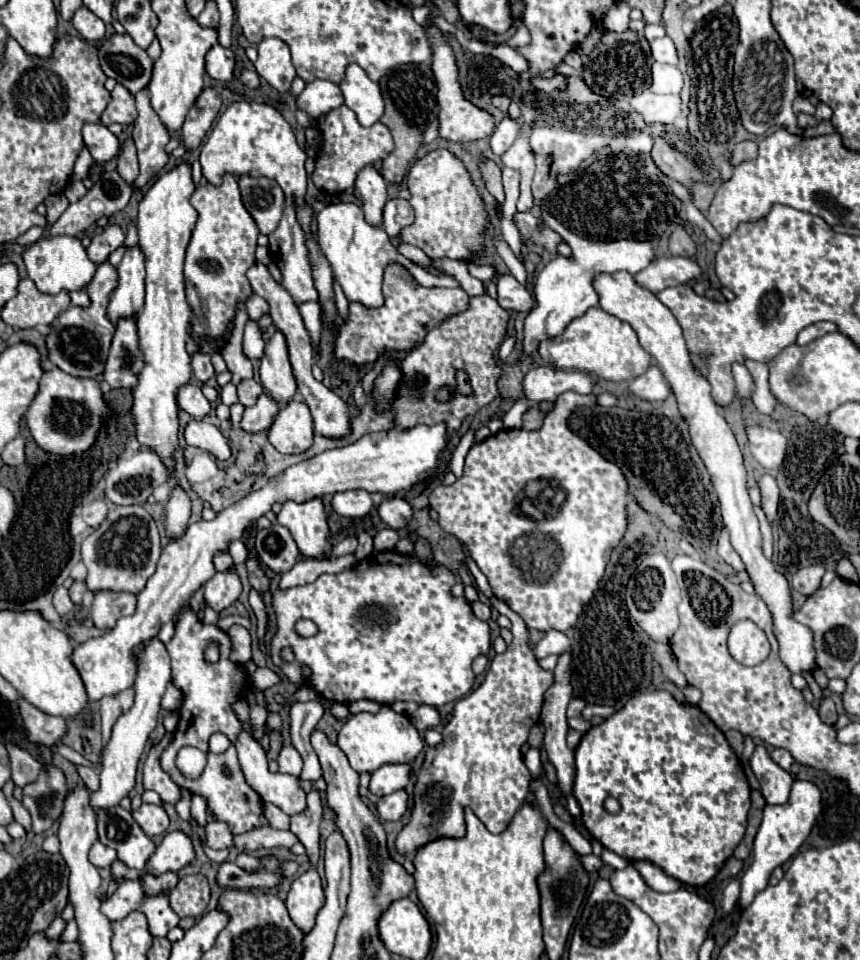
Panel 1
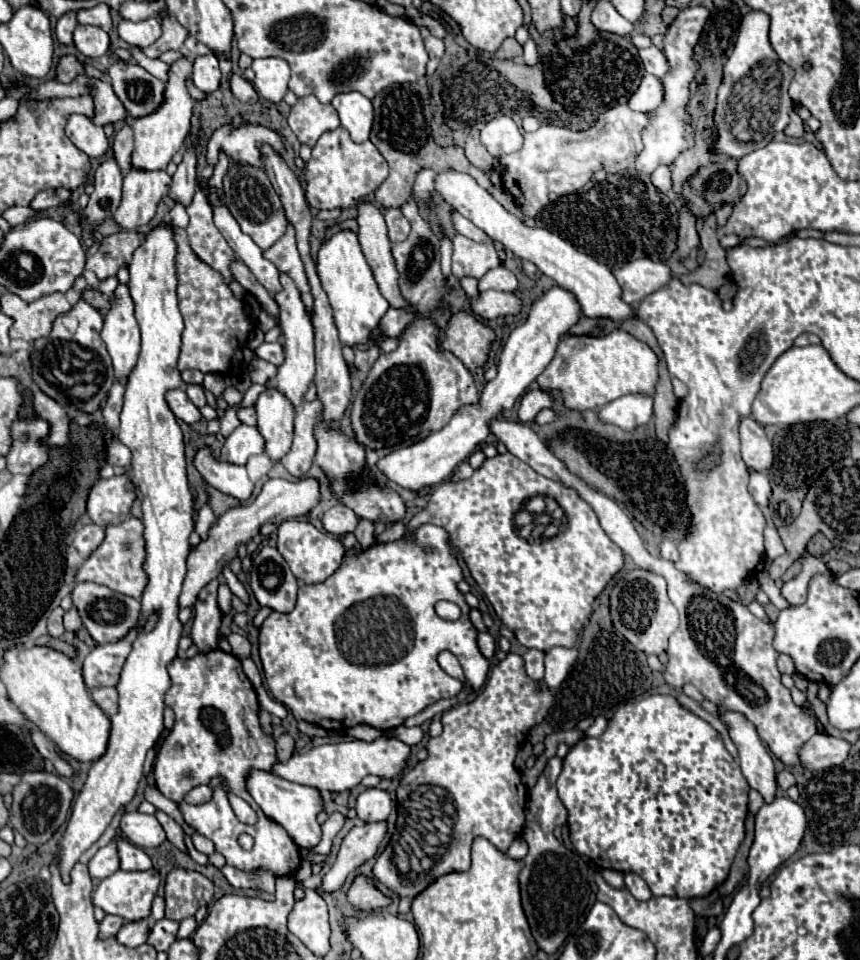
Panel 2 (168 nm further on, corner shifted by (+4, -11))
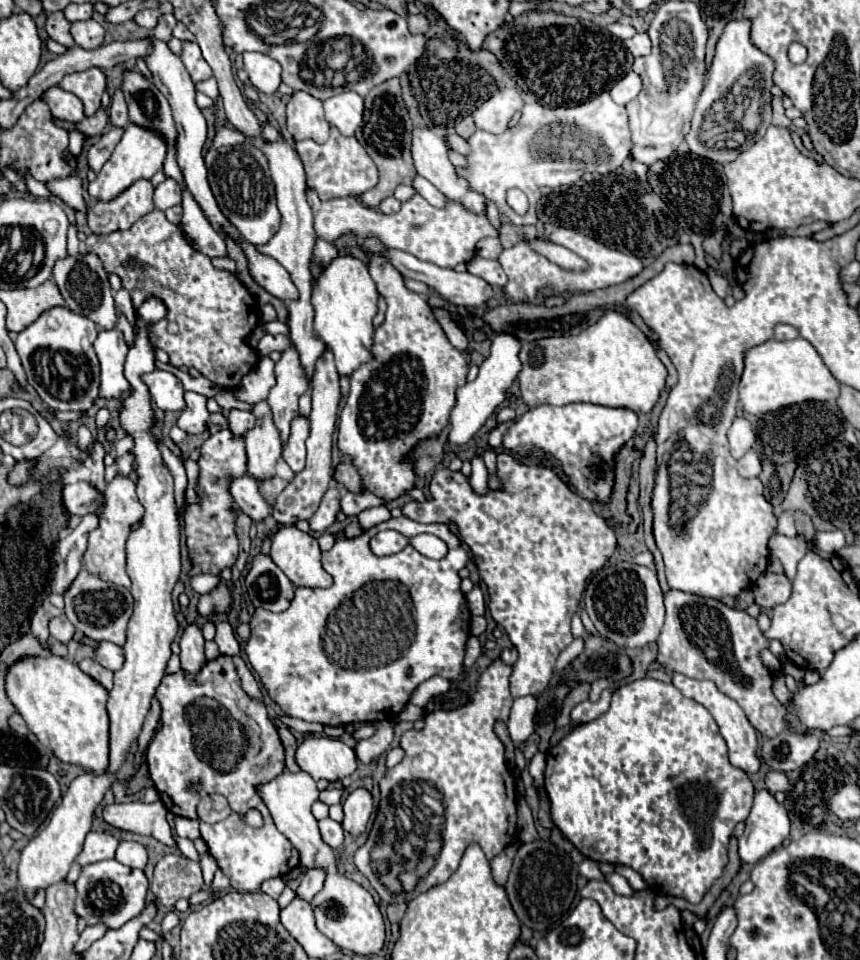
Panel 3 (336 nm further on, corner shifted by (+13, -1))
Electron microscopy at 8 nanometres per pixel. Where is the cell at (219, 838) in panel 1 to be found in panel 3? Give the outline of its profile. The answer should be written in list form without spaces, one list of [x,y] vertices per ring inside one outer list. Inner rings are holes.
[[[175,816],[175,832],[181,838],[189,838],[189,840],[197,840],[199,834],[199,822],[197,820],[189,820],[183,816]]]

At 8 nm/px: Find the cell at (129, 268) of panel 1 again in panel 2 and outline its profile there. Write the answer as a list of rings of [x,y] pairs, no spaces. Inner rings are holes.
[[[118,284],[110,296],[110,310],[104,316],[100,334],[114,362],[116,378],[126,382],[140,352],[140,330],[134,318],[134,302],[128,284]]]

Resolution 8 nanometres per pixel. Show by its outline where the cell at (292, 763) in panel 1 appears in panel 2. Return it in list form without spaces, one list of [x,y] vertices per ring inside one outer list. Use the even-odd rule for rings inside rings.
[[[394,730],[382,732],[380,738],[366,742],[366,740],[340,740],[334,744],[322,744],[312,748],[306,754],[292,754],[288,762],[276,762],[272,766],[272,774],[296,782],[296,784],[306,784],[314,786],[318,790],[330,790],[330,792],[346,792],[354,786],[360,784],[360,780],[368,774],[374,774],[382,780],[392,780],[398,776],[410,758],[410,746],[404,744],[394,736]],[[390,734],[390,736],[388,736]]]

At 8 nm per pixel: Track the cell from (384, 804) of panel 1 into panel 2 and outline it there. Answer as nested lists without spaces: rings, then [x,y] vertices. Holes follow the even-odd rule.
[[[384,820],[354,826],[342,840],[336,862],[322,880],[322,890],[326,892],[338,890],[348,874],[358,870],[366,860],[370,860],[378,852],[378,846],[386,836],[386,830],[388,830],[388,822]]]

